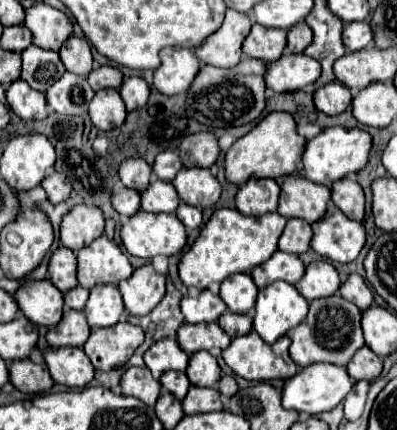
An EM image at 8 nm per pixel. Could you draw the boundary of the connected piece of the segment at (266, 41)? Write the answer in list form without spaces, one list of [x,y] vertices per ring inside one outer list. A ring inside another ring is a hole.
[[[252,25],[248,37],[244,39],[242,51],[248,57],[270,63],[270,61],[276,61],[284,53],[284,47],[286,47],[286,31],[284,29]]]

